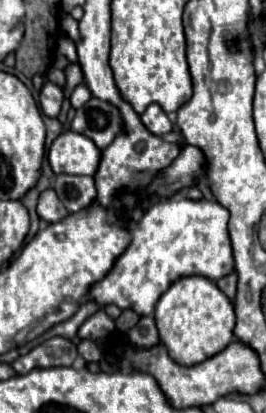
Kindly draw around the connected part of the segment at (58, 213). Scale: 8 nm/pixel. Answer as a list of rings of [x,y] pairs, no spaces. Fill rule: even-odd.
[[[49,188],[39,196],[39,204],[37,204],[37,214],[45,220],[45,222],[59,222],[63,220],[69,212],[65,210],[65,206],[61,206],[61,200],[57,198],[55,190]]]

